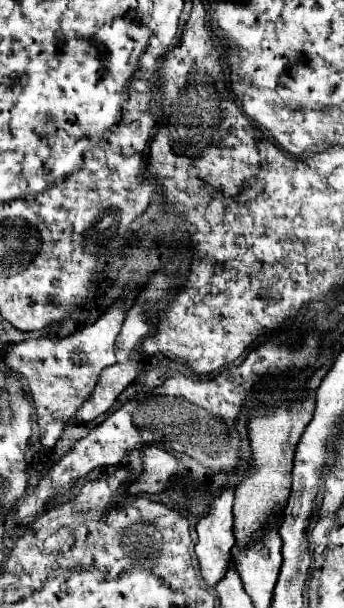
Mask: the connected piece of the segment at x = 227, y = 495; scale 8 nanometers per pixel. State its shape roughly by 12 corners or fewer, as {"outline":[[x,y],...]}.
{"outline":[[233,490],[213,500],[197,524],[201,576],[215,586],[235,546]]}

